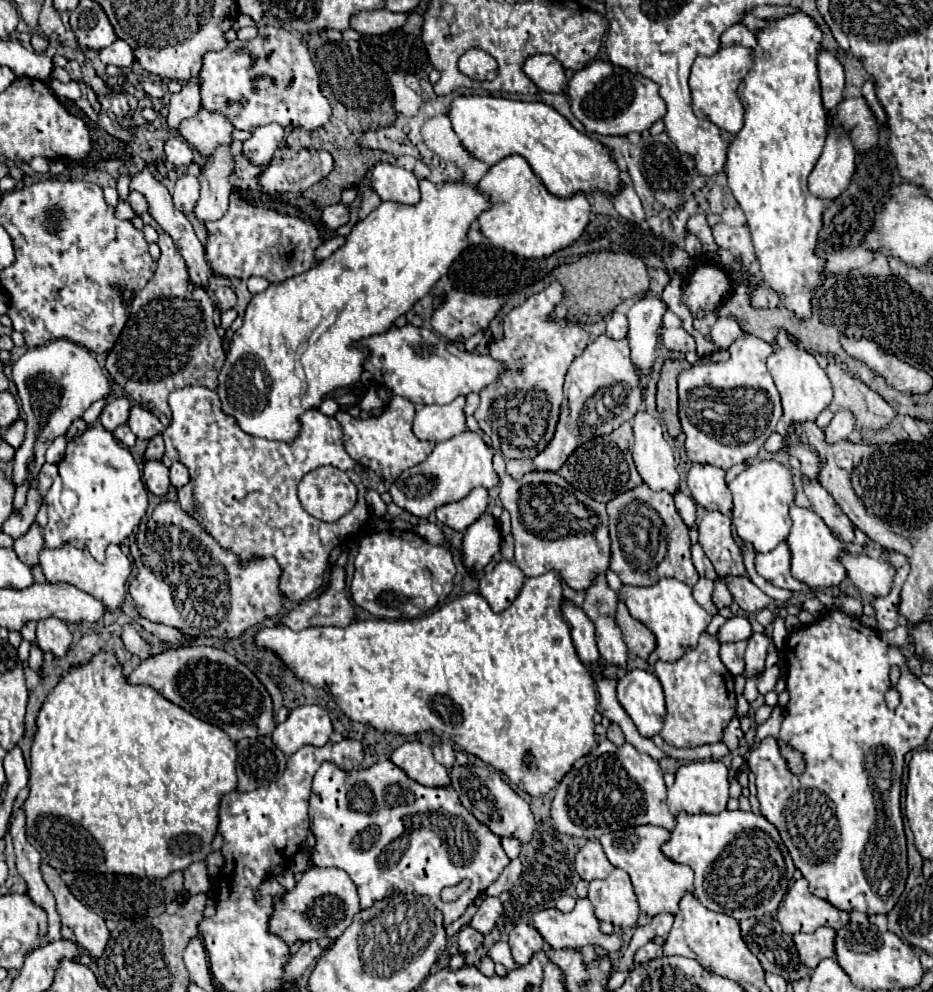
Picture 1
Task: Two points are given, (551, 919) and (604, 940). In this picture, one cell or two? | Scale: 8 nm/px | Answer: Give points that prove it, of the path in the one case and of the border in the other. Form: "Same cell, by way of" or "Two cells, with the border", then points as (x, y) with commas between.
Same cell, by way of (576, 931)

